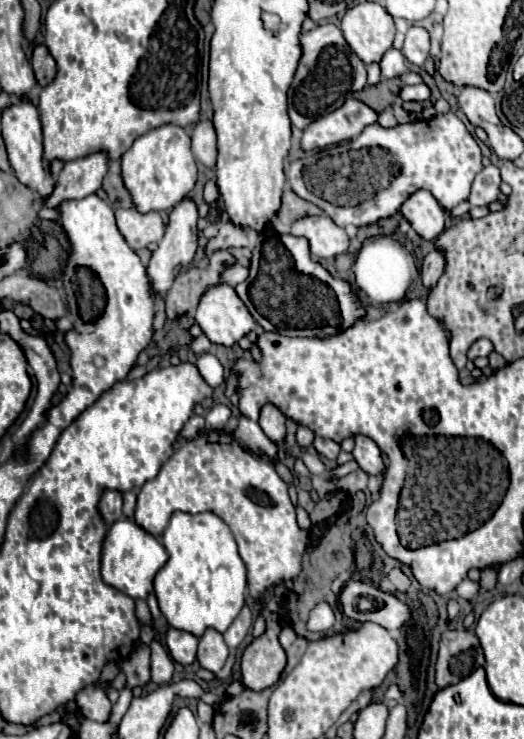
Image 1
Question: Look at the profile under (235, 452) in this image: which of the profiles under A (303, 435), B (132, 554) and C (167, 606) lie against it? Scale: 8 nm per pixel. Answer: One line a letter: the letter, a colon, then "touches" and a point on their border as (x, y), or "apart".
A: apart
B: touches (145, 530)
C: touches (229, 530)

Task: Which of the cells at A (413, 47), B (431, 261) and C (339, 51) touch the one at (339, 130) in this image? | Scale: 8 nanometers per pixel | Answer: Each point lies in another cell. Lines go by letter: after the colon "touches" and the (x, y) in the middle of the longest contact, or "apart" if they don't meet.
A: apart
B: apart
C: touches (327, 114)

